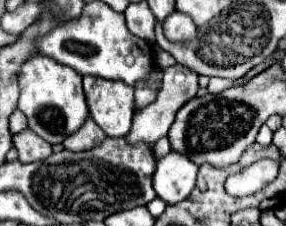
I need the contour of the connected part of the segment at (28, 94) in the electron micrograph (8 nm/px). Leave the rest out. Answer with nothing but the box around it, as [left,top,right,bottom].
[17,53,89,145]

